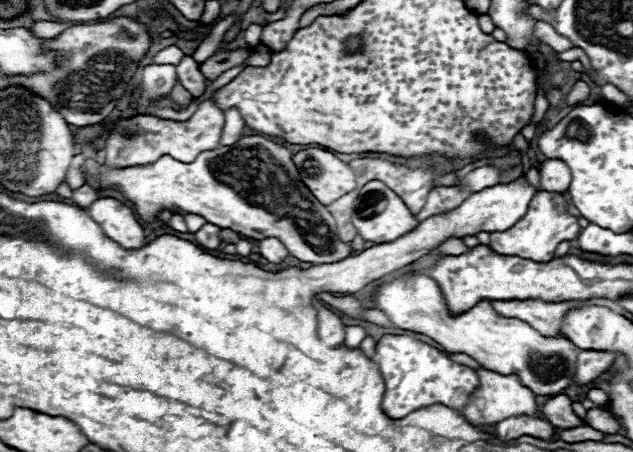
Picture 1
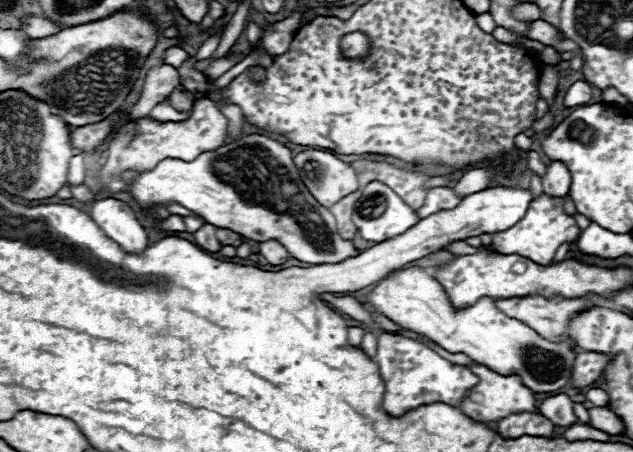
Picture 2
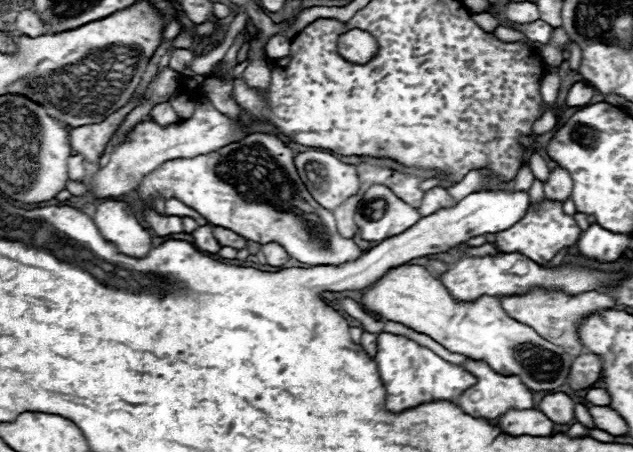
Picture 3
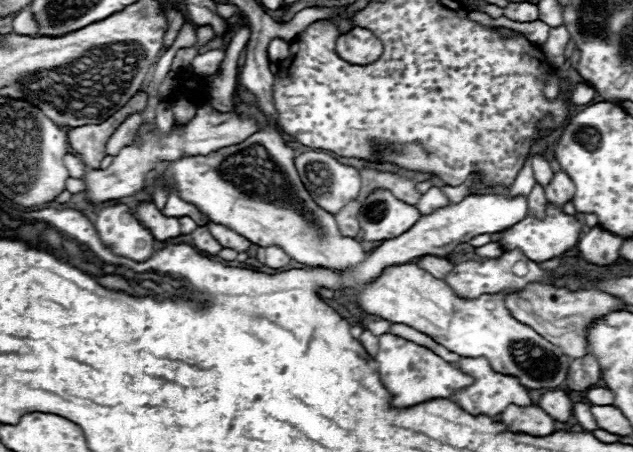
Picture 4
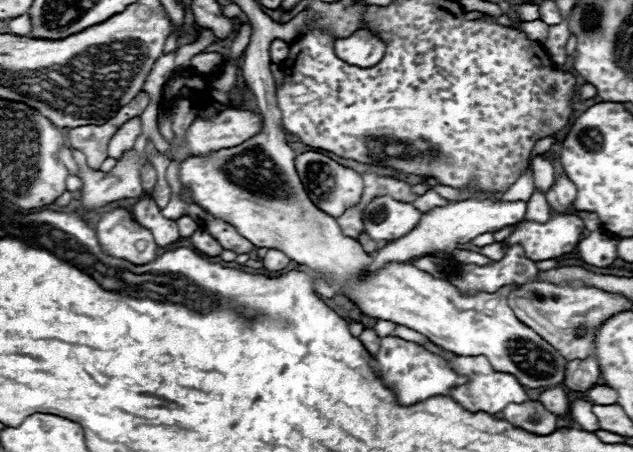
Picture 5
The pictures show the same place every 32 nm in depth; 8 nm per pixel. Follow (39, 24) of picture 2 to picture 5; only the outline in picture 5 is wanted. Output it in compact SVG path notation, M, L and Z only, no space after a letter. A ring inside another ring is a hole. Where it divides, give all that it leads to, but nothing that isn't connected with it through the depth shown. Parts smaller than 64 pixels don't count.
M22 14L20 18L10 20L10 32L18 34L18 36L28 36L32 30L32 22L30 22L30 14Z

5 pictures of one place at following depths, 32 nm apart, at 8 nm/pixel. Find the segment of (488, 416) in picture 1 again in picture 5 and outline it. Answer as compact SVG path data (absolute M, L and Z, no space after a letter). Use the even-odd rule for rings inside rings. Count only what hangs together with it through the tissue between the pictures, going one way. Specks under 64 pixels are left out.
M458 356L454 360L448 362L448 366L452 366L456 372L464 374L470 378L470 382L466 386L460 386L460 388L452 388L452 400L456 400L464 410L468 412L486 412L486 414L498 414L502 412L508 404L524 404L528 402L528 394L524 390L524 386L512 376L512 374L504 374L504 372L496 372L488 358L484 356Z

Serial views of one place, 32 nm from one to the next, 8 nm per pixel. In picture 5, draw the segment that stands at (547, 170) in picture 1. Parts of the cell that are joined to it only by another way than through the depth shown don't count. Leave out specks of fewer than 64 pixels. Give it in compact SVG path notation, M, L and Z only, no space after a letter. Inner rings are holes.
M562 174L556 178L556 182L552 184L552 188L546 192L546 200L548 204L558 210L558 212L564 212L566 214L566 208L574 202L576 198L576 186L572 184L572 180Z

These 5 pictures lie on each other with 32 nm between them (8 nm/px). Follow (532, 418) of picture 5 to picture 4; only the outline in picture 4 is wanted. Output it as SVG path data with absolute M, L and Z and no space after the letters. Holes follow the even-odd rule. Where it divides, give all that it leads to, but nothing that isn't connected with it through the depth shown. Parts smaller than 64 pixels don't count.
M508 406L508 410L500 414L500 422L504 422L512 432L524 432L532 436L548 436L554 432L556 424L540 406Z

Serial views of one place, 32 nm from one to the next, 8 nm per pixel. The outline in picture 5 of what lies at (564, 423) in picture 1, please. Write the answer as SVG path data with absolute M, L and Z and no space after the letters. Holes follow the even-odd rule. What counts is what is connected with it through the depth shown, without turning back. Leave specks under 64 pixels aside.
M556 386L556 388L544 390L544 392L540 394L540 402L542 402L542 406L544 406L548 412L556 414L558 418L566 418L566 416L568 416L570 400L568 400L564 388Z

